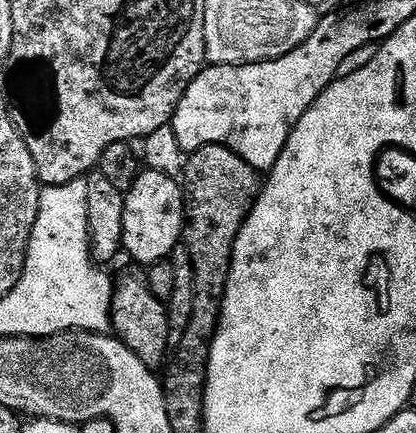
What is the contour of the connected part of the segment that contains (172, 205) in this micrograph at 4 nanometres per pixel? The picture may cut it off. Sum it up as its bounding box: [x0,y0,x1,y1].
[122,171,186,266]

